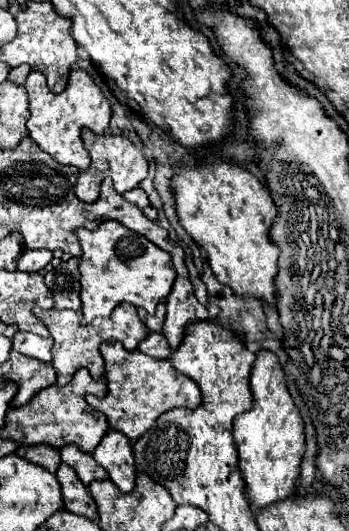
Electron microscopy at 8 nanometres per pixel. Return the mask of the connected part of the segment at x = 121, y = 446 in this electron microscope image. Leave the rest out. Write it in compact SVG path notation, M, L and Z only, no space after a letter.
M110 429L100 445L94 449L94 459L108 471L110 479L124 491L130 493L134 489L134 479L136 479L136 463L134 463L134 453L132 453L132 443L130 439L120 433Z

